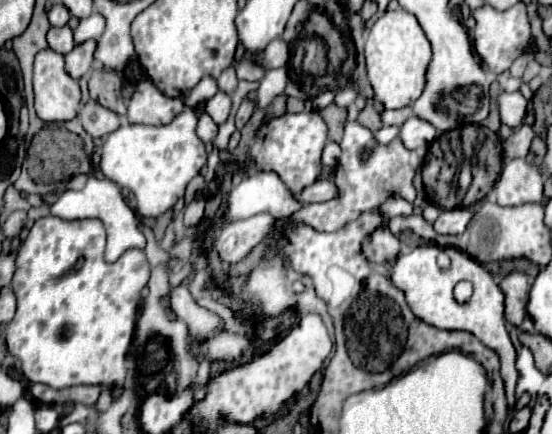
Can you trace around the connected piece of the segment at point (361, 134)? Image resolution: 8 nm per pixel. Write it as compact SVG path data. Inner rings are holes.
M349 120L345 124L345 134L341 140L341 158L335 166L335 178L333 184L339 190L337 198L331 198L329 202L319 204L305 204L301 210L293 212L291 216L285 216L279 220L277 228L283 226L311 226L317 232L335 232L341 226L345 226L351 220L357 220L363 212L371 208L379 208L389 198L405 198L413 204L415 200L415 188L413 188L413 176L423 164L423 160L417 156L415 150L407 150L401 142L401 138L395 138L387 146L381 146L375 142L373 132L361 126L357 120ZM363 152L369 154L367 160L363 160Z

